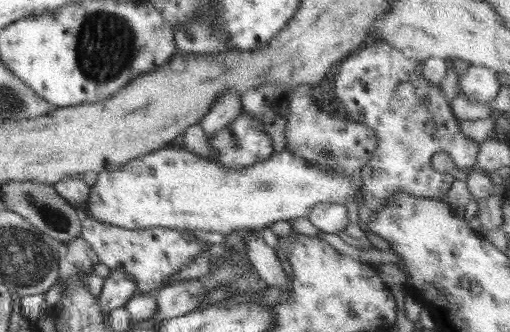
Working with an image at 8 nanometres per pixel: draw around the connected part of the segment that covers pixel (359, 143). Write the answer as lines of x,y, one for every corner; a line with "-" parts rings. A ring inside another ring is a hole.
313,84
298,85
290,91
289,118
287,118
287,127
285,127
285,151
305,160
307,164
317,164
317,166
328,169
328,171
341,173
341,176
353,176
357,169
361,169
371,161
373,151
377,149
377,136
371,128
364,124
347,117
339,119
339,117
335,117
332,113
327,113
311,103
310,93
314,86

